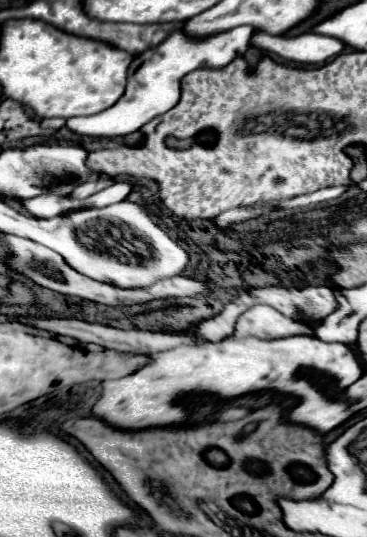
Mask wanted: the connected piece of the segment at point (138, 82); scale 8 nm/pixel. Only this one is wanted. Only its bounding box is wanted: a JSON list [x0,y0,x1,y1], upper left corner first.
[68,26,253,138]

